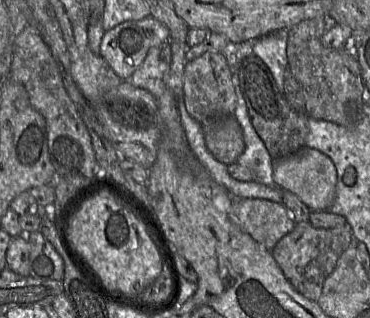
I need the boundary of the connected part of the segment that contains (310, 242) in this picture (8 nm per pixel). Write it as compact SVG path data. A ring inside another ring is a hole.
M308 221L295 223L293 230L276 244L271 253L290 284L304 297L317 302L324 281L352 242L352 230L348 223L332 229L322 229L313 227Z

